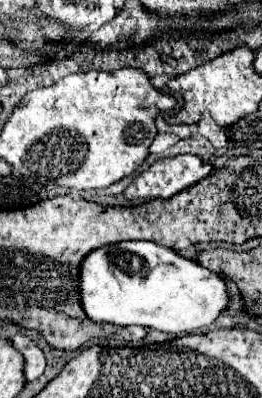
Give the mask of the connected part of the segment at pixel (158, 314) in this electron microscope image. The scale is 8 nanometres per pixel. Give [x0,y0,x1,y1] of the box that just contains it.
[80,242,230,334]

